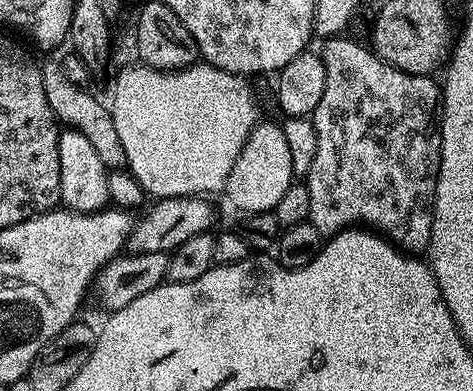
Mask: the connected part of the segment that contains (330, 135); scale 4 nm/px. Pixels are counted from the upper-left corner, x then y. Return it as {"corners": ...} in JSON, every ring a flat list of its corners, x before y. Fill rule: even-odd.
{"corners":[[349,34,328,37,319,48,323,66,327,70,327,86,323,86,323,98,319,98,319,106,315,106,311,123,313,123,313,157,309,160,309,177,304,177,307,194,311,194,311,210,309,220,323,234,343,232,346,228,364,226,376,230,392,240,402,252,421,254,428,249,431,242,431,226,433,225,433,199,437,193,437,175,441,161,441,129,439,127,439,105,443,100,443,92,433,81,432,75,416,76,407,74,395,66,391,66,383,58,379,58,372,47,352,40]]}

